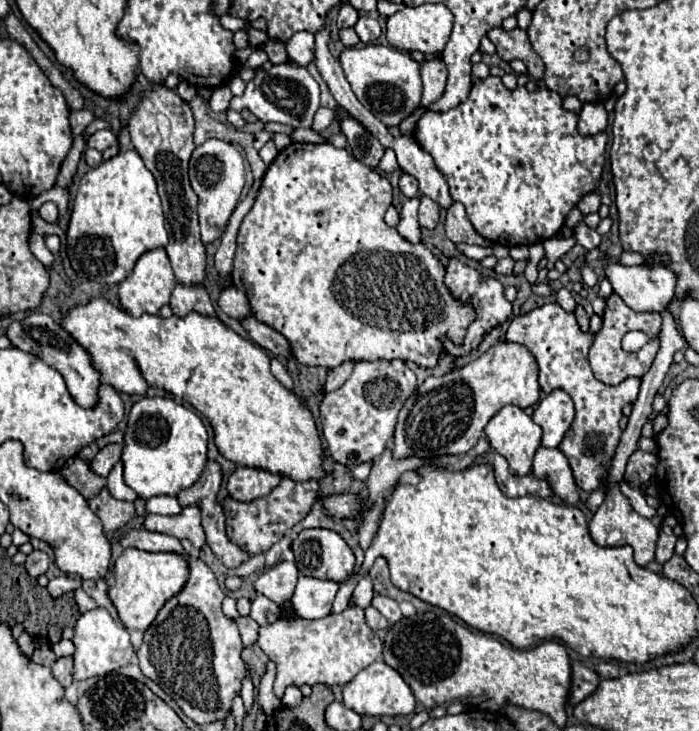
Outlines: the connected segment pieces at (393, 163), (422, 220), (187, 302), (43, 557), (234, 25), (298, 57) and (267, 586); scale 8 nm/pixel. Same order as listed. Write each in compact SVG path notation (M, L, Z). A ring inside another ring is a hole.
M387 148L385 154L383 154L383 158L381 158L381 162L379 162L379 168L381 168L385 174L389 174L389 172L393 172L397 166L399 166L399 164L397 164L395 152L393 152L391 148Z
M421 196L421 206L419 206L419 224L423 228L433 230L439 222L439 204L427 196Z
M177 284L171 294L171 310L175 316L187 316L189 312L199 312L201 316L215 316L209 294L203 286L181 286Z
M33 550L33 552L27 556L25 568L27 568L29 576L37 578L37 576L41 576L41 574L47 572L47 568L49 568L49 556L47 556L43 550Z
M223 15L220 16L220 24L227 30L232 31L233 33L238 31L238 30L242 30L246 23L248 24L247 21L242 20L240 18L237 17L232 17L230 15Z
M297 32L287 42L287 54L299 66L307 66L315 60L315 36L311 32Z
M283 560L257 578L255 590L271 598L283 610L283 616L293 616L293 612L287 612L287 608L283 608L283 600L287 600L287 596L291 596L291 592L295 590L297 576L299 574L295 564Z

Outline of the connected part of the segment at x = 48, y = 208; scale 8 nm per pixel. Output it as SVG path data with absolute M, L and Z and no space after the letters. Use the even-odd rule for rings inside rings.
M45 202L41 208L39 208L39 214L41 214L41 218L45 220L45 222L55 222L57 220L57 204L53 204L53 202Z

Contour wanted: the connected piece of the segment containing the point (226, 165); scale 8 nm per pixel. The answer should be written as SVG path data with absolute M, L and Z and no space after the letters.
M207 140L195 148L189 162L189 182L193 192L199 198L197 214L199 214L199 228L201 228L201 242L211 244L221 238L223 230L227 228L229 216L235 210L243 184L245 184L245 164L243 156L233 144L223 140Z

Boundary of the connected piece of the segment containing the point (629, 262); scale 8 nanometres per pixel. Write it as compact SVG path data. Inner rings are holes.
M623 250L617 262L623 264L623 266L635 266L635 264L643 264L645 260L643 260L643 256L637 254L637 252L625 252L625 250Z

